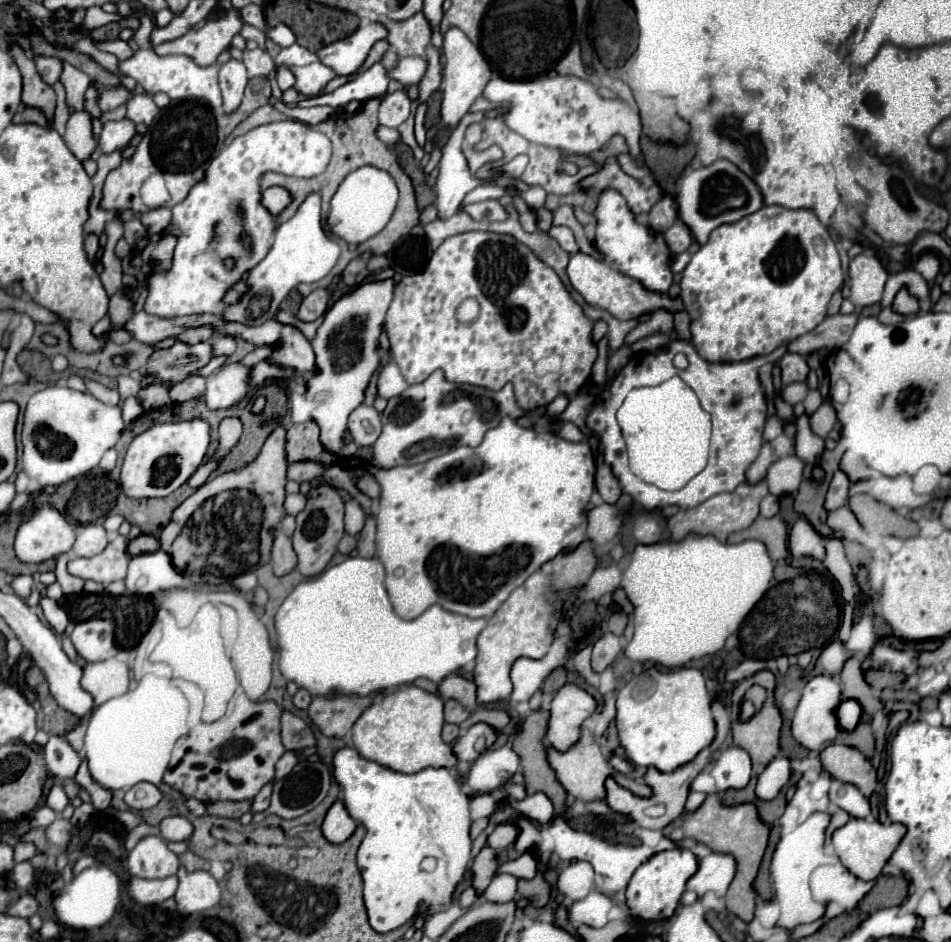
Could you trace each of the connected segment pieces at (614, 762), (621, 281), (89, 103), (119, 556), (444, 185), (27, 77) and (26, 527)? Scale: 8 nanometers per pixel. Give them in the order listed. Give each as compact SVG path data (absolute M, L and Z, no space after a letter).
M612 754L612 756L610 756L610 766L612 766L612 768L616 768L618 772L622 772L622 774L628 774L628 772L632 772L632 770L634 770L632 762L628 762L624 756L616 756L616 754Z
M574 254L570 256L570 264L568 264L568 276L572 286L584 296L584 300L592 306L598 306L606 312L610 312L612 316L620 318L620 320L632 320L632 318L640 318L644 314L654 314L656 310L668 310L672 314L682 312L684 304L682 298L670 298L668 294L660 294L660 292L652 292L646 290L640 282L636 282L634 278L622 276L618 270L612 270L608 266L602 266L602 262L594 260L588 254Z
M92 82L90 84L90 88L88 88L88 92L85 95L85 110L86 112L90 112L92 116L100 116L100 108L98 108L97 102L97 90L96 84Z
M116 536L98 556L72 558L68 562L68 572L82 580L94 580L102 584L124 580L130 562L128 542L130 540L126 536Z
M470 112L466 114L458 128L452 130L446 146L442 148L442 158L440 158L440 174L436 180L436 208L438 208L438 218L450 218L464 196L474 190L480 182L476 176L472 176L466 158L462 154L462 138L464 130L472 122L482 122L484 112Z
M12 48L10 54L16 60L16 64L18 64L20 72L22 72L22 78L24 78L22 102L26 106L40 108L44 112L44 116L48 118L48 124L52 126L52 122L54 122L54 108L56 108L56 94L54 94L52 86L48 86L48 84L42 82L42 78L36 72L34 60L32 58L26 58L24 50Z
M44 506L20 524L14 548L20 562L40 564L70 552L74 540L76 528L58 510Z

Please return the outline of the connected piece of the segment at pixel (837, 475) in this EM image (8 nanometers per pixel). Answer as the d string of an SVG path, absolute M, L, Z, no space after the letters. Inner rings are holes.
M842 470L834 472L834 478L832 478L832 482L830 482L830 490L828 490L828 494L826 494L826 504L824 504L826 510L832 512L832 510L844 506L846 500L848 500L848 490L850 490L850 480L848 480L848 476L846 476Z

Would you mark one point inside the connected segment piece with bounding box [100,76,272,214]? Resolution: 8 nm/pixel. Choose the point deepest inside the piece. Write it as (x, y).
(178, 144)

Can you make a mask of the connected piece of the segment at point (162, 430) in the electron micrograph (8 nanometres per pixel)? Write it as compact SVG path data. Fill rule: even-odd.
M204 420L156 424L136 436L126 452L120 484L130 498L164 498L180 488L202 464L210 442L210 428Z

